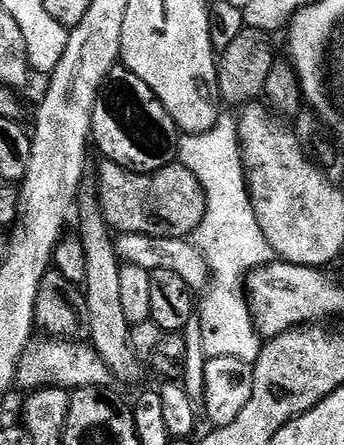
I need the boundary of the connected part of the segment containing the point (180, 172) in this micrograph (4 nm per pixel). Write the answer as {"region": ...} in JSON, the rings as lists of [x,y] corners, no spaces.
{"region":[[[109,162],[102,163],[98,193],[105,220],[117,233],[133,232],[133,237],[175,236],[188,238],[204,221],[206,194],[185,164],[175,162],[156,172],[141,172]]]}

